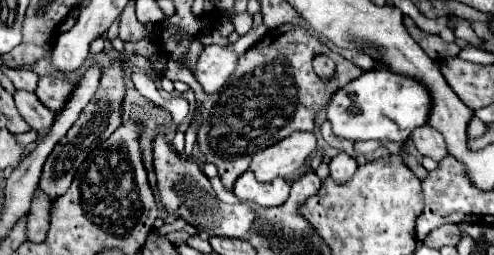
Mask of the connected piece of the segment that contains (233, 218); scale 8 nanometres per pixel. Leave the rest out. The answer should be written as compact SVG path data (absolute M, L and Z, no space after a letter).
M155 136L155 140L153 140L153 166L155 166L159 196L161 196L161 202L163 202L165 210L169 214L173 214L177 218L183 218L187 224L195 226L203 236L229 236L229 238L245 238L247 236L247 230L253 222L251 208L247 208L243 204L225 204L225 202L221 202L215 196L215 190L211 186L209 178L205 176L205 172L201 170L201 166L195 160L187 160L183 154L179 154L165 136Z

